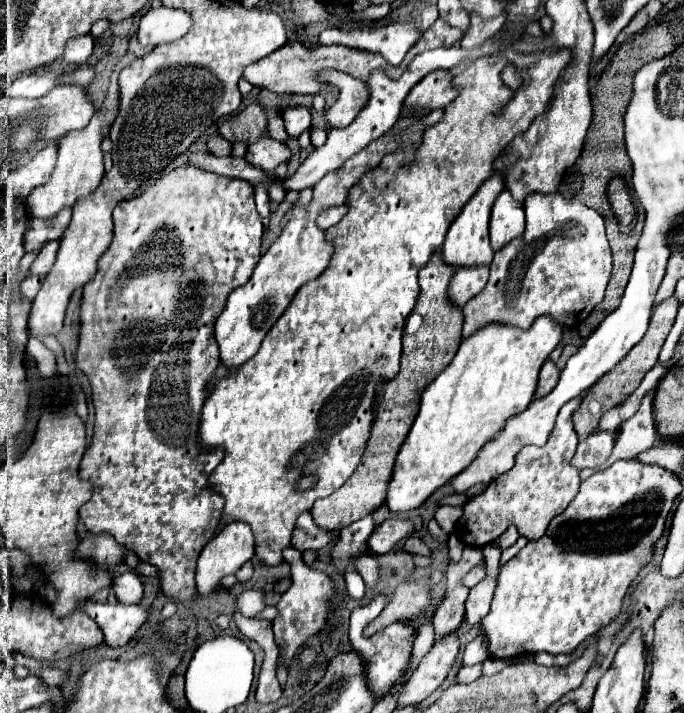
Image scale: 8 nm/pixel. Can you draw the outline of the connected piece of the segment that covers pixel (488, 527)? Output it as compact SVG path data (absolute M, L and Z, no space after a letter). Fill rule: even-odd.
M578 396L578 400L570 400L568 404L562 406L562 410L560 410L560 414L558 414L558 418L556 418L556 426L554 426L554 430L550 432L550 438L548 438L548 442L546 442L544 446L524 446L524 448L518 452L514 466L512 466L506 474L502 474L502 476L498 476L496 480L492 480L492 482L488 484L488 488L486 488L482 494L474 496L474 498L470 498L470 500L466 502L464 514L462 514L462 518L460 518L458 524L456 524L456 534L452 534L450 540L448 540L448 546L450 546L450 560L460 560L460 554L462 554L464 544L466 544L466 546L486 546L486 544L490 544L490 542L496 540L510 524L514 524L514 526L518 528L520 536L526 536L528 540L532 540L532 538L536 540L536 538L544 536L546 526L548 526L548 522L556 516L556 512L564 512L564 510L566 510L568 502L576 496L576 492L578 492L578 488L580 488L580 470L570 464L570 460L574 458L574 452L576 452L576 444L578 444L578 436L576 436L574 426L572 426L572 412L574 412L574 408L578 408L580 400L582 400L582 398Z

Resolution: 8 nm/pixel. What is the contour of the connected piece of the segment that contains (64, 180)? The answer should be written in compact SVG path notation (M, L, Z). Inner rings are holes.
M98 108L86 128L76 130L76 132L68 132L66 136L62 136L58 140L58 160L56 160L56 168L52 172L50 182L34 188L30 192L30 196L26 198L28 210L30 210L30 214L34 218L50 218L50 216L56 216L64 206L72 206L78 198L88 196L92 192L92 188L98 188L98 184L100 184L100 180L104 176L104 152L100 148L100 144L102 144L102 124L104 124L104 108Z

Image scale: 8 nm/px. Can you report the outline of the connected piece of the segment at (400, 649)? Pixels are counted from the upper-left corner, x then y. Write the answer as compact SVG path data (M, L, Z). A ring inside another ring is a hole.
M392 624L372 638L364 638L362 658L368 668L366 678L378 696L388 694L406 670L412 652L412 636L414 630L408 624Z

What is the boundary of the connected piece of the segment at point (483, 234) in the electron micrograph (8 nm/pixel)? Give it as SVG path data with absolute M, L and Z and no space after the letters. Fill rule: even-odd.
M494 172L480 188L478 192L470 198L470 202L462 208L462 212L456 216L456 220L452 222L446 240L442 244L442 254L444 254L444 262L452 264L452 266L482 266L482 264L490 264L494 250L490 246L490 238L488 238L488 220L490 220L490 210L494 200L498 198L498 194L504 190L504 174L502 172Z

